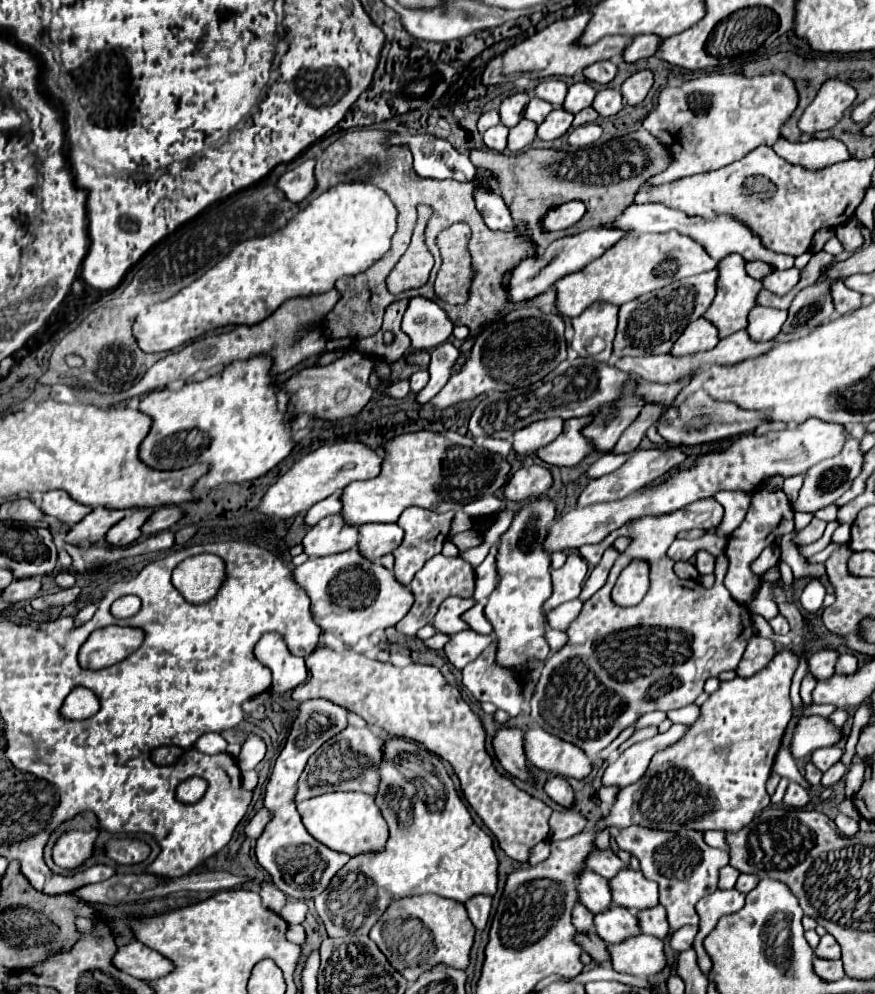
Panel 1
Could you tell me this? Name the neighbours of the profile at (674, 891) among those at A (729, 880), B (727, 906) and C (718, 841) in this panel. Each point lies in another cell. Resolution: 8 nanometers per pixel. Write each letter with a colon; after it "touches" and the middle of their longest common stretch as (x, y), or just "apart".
A: touches (719, 874)
B: touches (698, 901)
C: touches (711, 845)

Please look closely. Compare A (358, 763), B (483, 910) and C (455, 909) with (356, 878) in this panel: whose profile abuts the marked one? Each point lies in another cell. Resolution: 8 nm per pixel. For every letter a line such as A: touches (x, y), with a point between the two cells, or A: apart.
A: touches (379, 770)
B: touches (478, 896)
C: touches (414, 896)

